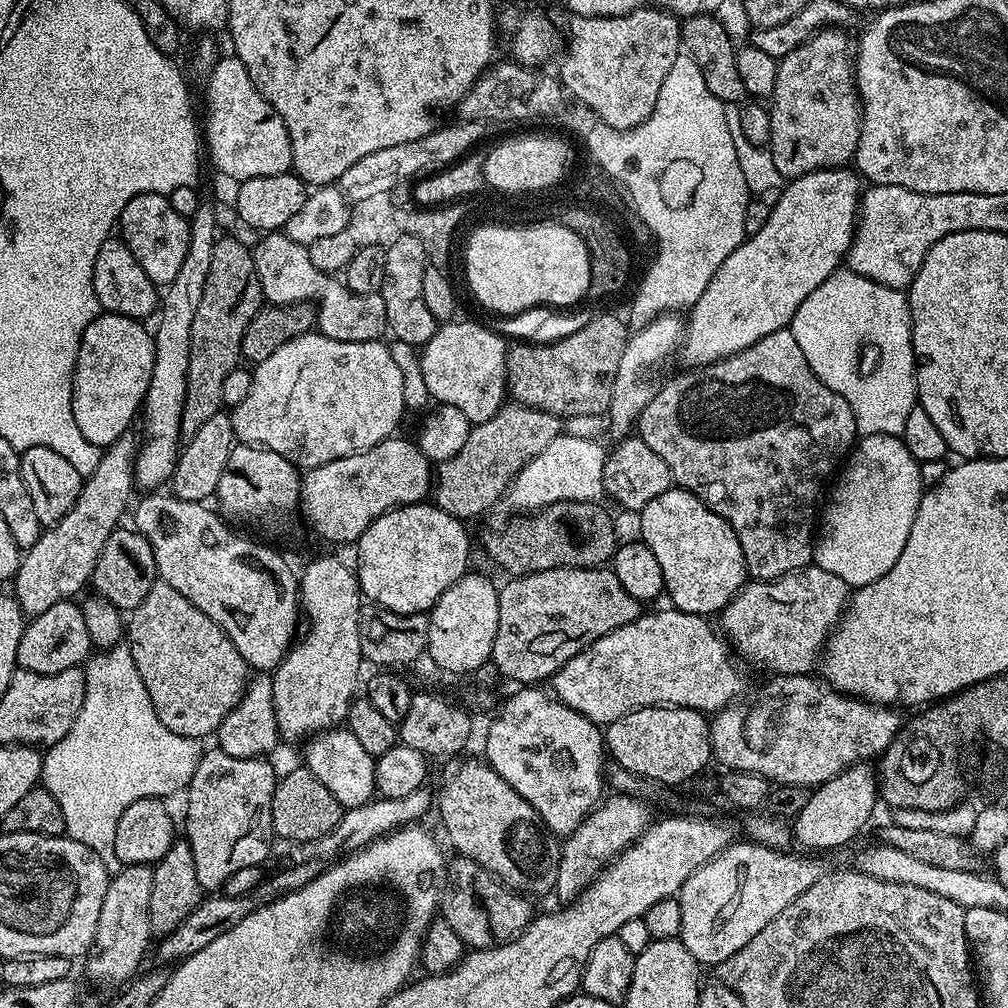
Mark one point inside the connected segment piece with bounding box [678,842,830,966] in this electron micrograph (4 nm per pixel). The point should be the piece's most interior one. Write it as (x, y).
(724, 903)

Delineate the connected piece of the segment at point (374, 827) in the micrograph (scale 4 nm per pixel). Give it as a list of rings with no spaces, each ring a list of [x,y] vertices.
[[[422,790],[406,794],[405,798],[386,799],[380,796],[364,803],[362,806],[349,808],[341,815],[338,824],[334,826],[334,830],[328,831],[322,838],[301,841],[293,845],[290,860],[295,864],[301,864],[301,862],[308,860],[321,862],[332,860],[339,857],[343,852],[353,852],[359,848],[364,848],[397,828],[417,823],[419,821],[417,819],[422,817],[430,808],[429,802],[422,800],[423,796]]]

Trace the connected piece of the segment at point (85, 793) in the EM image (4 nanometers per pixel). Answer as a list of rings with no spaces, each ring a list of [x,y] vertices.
[[[121,642],[113,648],[97,651],[87,661],[84,677],[86,694],[82,710],[78,718],[74,718],[74,726],[70,726],[66,738],[43,753],[42,784],[50,794],[54,794],[58,806],[62,806],[68,837],[82,842],[82,846],[98,854],[108,873],[115,874],[122,867],[114,850],[114,830],[118,830],[118,818],[122,818],[122,810],[126,810],[130,802],[138,802],[138,798],[168,798],[171,792],[183,793],[192,781],[202,748],[196,745],[199,743],[193,737],[174,734],[174,730],[166,730],[166,726],[162,726],[162,718],[158,718],[150,702],[150,694],[146,694],[142,674],[138,674],[138,666],[134,666],[127,643]]]

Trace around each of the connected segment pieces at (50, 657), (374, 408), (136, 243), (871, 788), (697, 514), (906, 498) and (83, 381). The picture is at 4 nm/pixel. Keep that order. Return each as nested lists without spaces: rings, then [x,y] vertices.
[[[72,600],[58,602],[58,606],[50,606],[46,614],[31,617],[24,625],[22,642],[18,642],[16,663],[19,667],[30,670],[34,674],[58,674],[62,670],[81,667],[89,659],[93,651],[90,634],[86,634],[86,618],[82,618],[80,604]]]
[[[313,330],[286,342],[286,346],[278,346],[270,358],[259,361],[251,369],[251,374],[252,386],[246,402],[235,405],[230,412],[237,441],[274,450],[274,454],[282,454],[282,458],[301,470],[311,470],[378,446],[378,442],[395,433],[392,431],[406,415],[402,370],[394,362],[391,347],[380,340],[338,342]]]
[[[147,192],[130,198],[120,215],[118,232],[130,254],[138,258],[138,266],[146,270],[157,286],[167,286],[178,278],[182,258],[186,258],[186,250],[190,250],[190,220],[174,210],[165,193]]]
[[[861,762],[811,789],[806,806],[794,817],[794,840],[804,848],[840,848],[864,828],[878,805],[878,772],[871,763]]]
[[[675,486],[667,488],[654,502],[646,502],[646,506],[638,513],[640,519],[639,539],[658,558],[658,566],[662,566],[662,578],[664,579],[664,592],[669,596],[671,607],[680,612],[689,612],[695,616],[705,618],[713,614],[719,614],[730,601],[736,597],[746,583],[746,569],[744,555],[740,539],[736,531],[729,526],[714,510],[707,508],[694,494],[690,494],[685,488]]]
[[[860,436],[843,468],[835,477],[836,489],[832,492],[832,501],[822,508],[818,535],[814,540],[814,564],[822,570],[830,570],[830,574],[838,574],[842,582],[858,589],[882,578],[882,574],[886,574],[890,566],[898,562],[898,554],[902,554],[906,538],[910,538],[910,526],[914,526],[914,514],[918,514],[920,498],[926,486],[920,481],[920,464],[910,454],[910,450],[906,450],[900,436]]]
[[[104,312],[86,326],[82,334],[82,342],[78,346],[76,373],[72,379],[72,405],[74,406],[74,422],[78,422],[78,430],[86,442],[97,444],[101,450],[129,431],[133,427],[132,419],[137,419],[144,403],[144,395],[148,392],[150,378],[156,361],[156,341],[153,333],[144,329],[145,325],[129,316],[119,316],[113,312]]]

